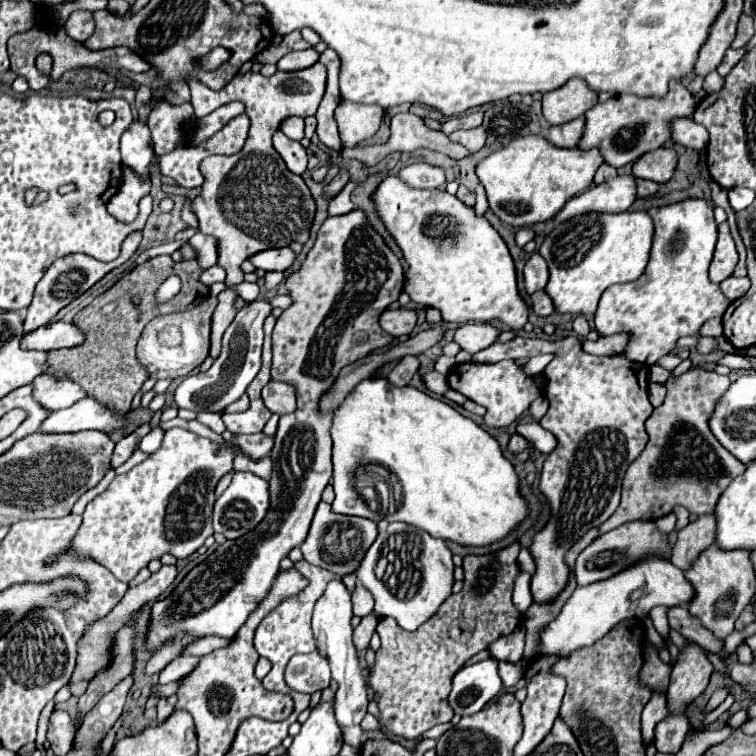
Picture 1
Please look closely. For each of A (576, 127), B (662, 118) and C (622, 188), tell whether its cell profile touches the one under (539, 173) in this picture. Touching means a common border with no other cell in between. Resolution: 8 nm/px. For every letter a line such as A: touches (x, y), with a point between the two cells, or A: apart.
A: touches (555, 146)
B: touches (589, 151)
C: touches (569, 200)

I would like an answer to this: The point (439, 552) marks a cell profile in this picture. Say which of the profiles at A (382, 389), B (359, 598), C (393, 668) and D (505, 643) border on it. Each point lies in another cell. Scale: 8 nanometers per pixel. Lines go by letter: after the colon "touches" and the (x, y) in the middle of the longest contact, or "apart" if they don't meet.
A: touches (419, 528)
B: touches (368, 593)
C: touches (421, 624)
D: apart

